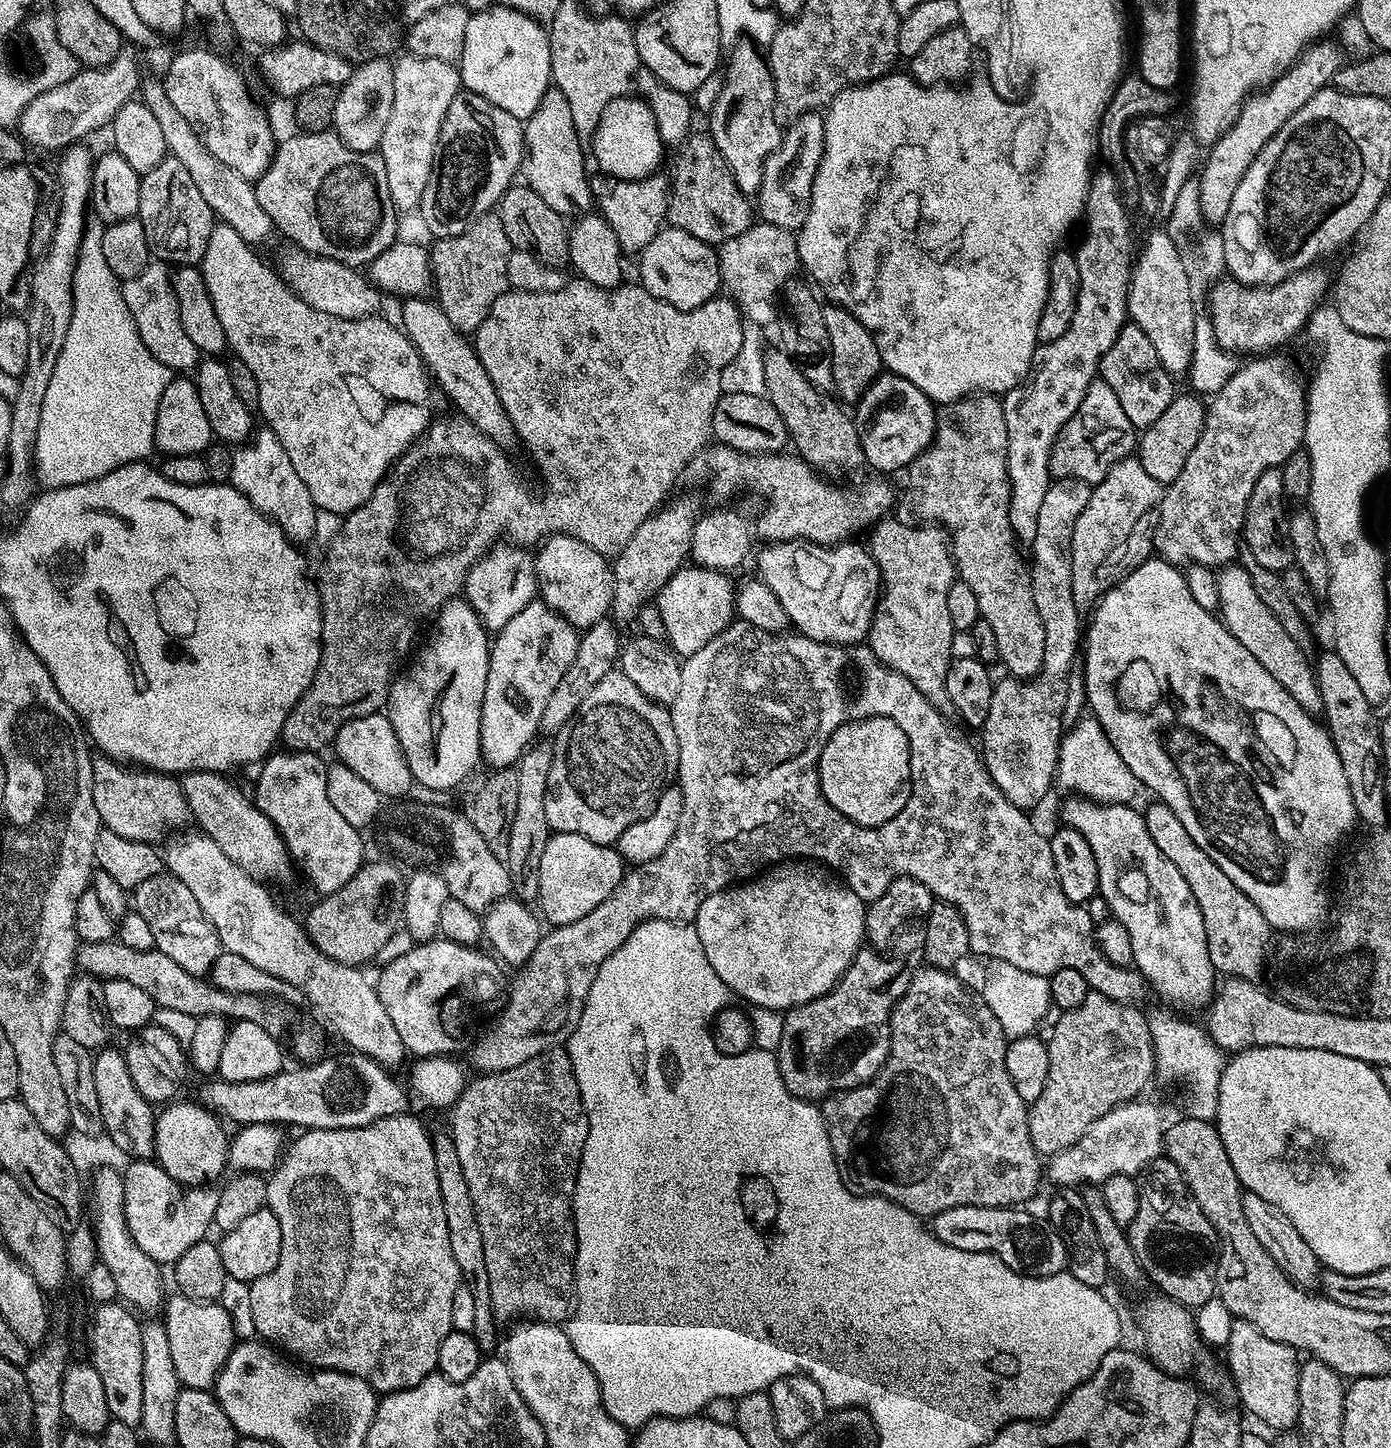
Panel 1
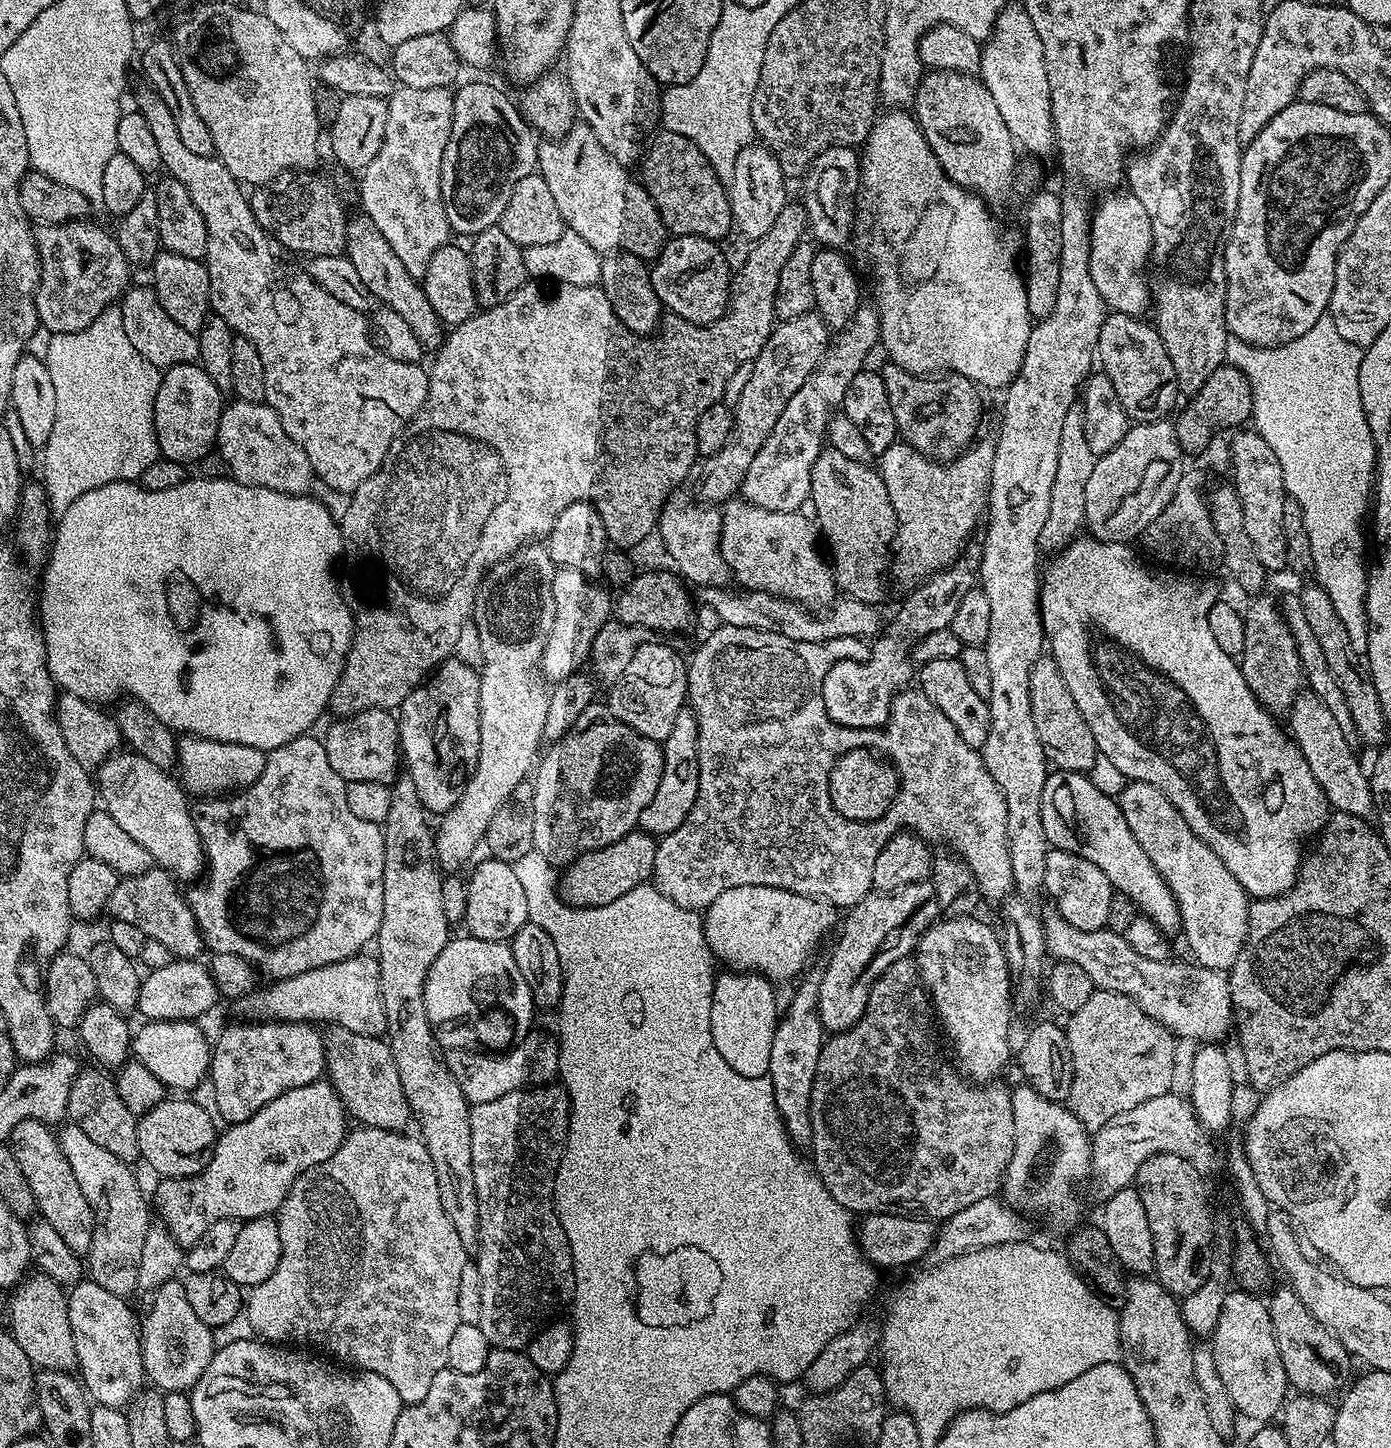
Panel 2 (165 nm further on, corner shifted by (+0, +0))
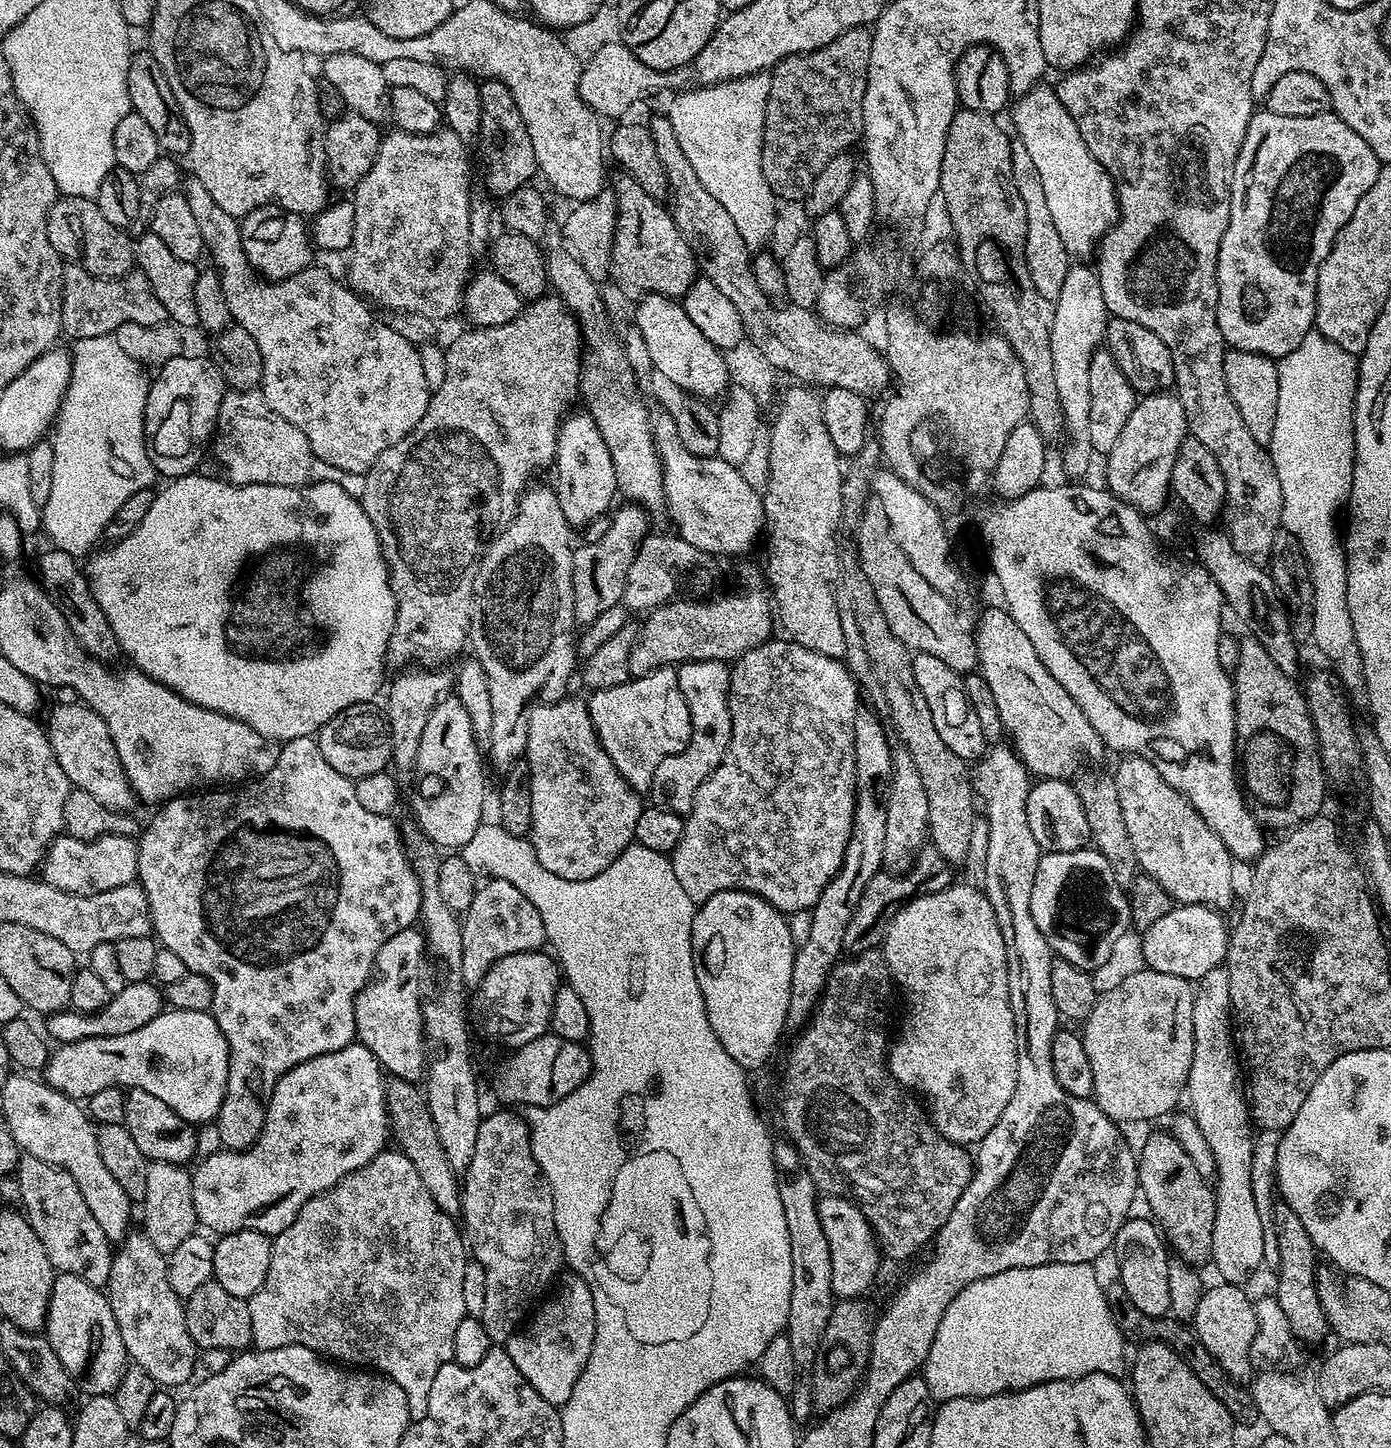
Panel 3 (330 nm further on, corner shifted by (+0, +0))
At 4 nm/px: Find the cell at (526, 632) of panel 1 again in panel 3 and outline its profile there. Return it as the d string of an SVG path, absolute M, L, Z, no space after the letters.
M631 502L623 506L625 508L617 507L611 513L606 534L602 534L598 542L581 543L581 548L579 545L572 553L572 585L576 595L575 623L577 625L587 626L590 622L594 622L594 618L598 618L598 614L603 614L604 611L610 610L610 606L623 601L627 570L634 561L640 543L650 532L648 527L650 516L645 509Z

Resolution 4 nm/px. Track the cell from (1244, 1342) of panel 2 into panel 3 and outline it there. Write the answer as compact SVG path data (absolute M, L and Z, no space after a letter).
M1217 1282L1218 1284L1205 1287L1202 1298L1198 1298L1198 1310L1190 1321L1196 1337L1210 1350L1214 1362L1226 1370L1230 1379L1244 1382L1253 1375L1250 1358L1250 1346L1256 1330L1256 1305L1238 1284Z

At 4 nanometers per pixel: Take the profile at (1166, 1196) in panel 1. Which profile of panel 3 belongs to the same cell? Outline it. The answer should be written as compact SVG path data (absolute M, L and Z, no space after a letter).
M1168 1130L1154 1133L1138 1148L1136 1169L1140 1179L1139 1195L1148 1203L1151 1219L1158 1225L1167 1247L1185 1264L1207 1265L1212 1258L1215 1191L1213 1185L1198 1174L1198 1166L1194 1166L1190 1154L1182 1150L1182 1142L1175 1140Z

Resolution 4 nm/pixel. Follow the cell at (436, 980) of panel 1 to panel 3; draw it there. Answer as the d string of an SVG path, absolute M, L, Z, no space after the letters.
M547 951L510 954L490 966L480 985L475 987L476 997L473 1000L471 997L470 1008L476 1011L475 1023L476 1020L480 1023L481 1030L490 1039L509 1044L507 1047L515 1050L549 1031L554 994L560 987L560 966Z

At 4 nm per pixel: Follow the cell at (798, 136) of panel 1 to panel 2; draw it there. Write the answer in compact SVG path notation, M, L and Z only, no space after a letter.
M846 144L830 146L813 162L803 177L804 197L802 203L808 212L808 232L817 245L843 249L848 240L848 231L854 228L854 220L848 216L840 216L844 208L840 203L848 195L855 193L860 187L860 162L862 156L855 147Z

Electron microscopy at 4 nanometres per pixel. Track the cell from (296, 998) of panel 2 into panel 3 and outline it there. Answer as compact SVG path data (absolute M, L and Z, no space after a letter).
M419 927L403 928L382 942L368 985L356 996L356 1040L378 1058L381 1069L398 1080L419 1081L426 1072L424 1010L420 1000L420 967L426 960L424 933Z

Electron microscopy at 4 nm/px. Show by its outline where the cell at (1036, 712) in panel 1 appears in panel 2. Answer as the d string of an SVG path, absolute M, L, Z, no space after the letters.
M1078 402L1070 406L1070 411L1062 422L1062 438L1058 442L1058 470L1054 473L1054 486L1050 489L1050 514L1040 535L1040 551L1044 554L1061 552L1077 539L1078 533L1085 527L1086 482L1094 471L1098 456L1094 451L1093 441L1092 444L1088 441L1088 432L1084 429L1084 415L1086 409L1083 403Z

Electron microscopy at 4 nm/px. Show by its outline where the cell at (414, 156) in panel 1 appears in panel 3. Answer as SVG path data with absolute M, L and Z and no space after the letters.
M392 130L389 136L387 133L381 139L374 166L370 166L362 182L356 184L351 197L354 206L354 238L346 283L357 296L373 305L393 308L391 311L396 314L426 314L426 318L437 322L443 322L447 316L461 311L464 290L474 263L470 246L474 164L468 161L468 148L469 145L458 138L458 134L447 130L430 134Z

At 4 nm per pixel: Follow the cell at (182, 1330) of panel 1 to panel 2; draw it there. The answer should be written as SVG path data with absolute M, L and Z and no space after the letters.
M179 1279L166 1281L151 1293L150 1300L152 1305L138 1324L145 1377L163 1393L187 1393L196 1385L198 1378L202 1378L212 1360L213 1329L208 1328L198 1314L194 1314L190 1298L186 1298L186 1290Z

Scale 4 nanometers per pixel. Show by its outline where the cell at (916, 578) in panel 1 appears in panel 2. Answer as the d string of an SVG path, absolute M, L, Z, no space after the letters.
M980 438L973 443L972 447L965 450L960 456L957 456L955 460L949 460L947 462L932 460L928 456L923 456L918 450L914 450L903 442L894 443L890 445L885 452L879 453L878 460L880 460L880 464L878 463L878 471L882 482L886 486L886 490L890 494L890 502L894 506L894 514L896 515L896 543L890 565L890 572L893 577L896 575L902 583L908 584L907 586L916 586L936 572L950 568L951 565L960 558L961 553L964 552L966 545L969 543L969 541L967 541L968 535L975 530L976 523L978 523L979 520L981 523L988 506L988 491L990 490L990 478L992 477L992 467L994 466L995 449L996 445L991 439L983 440L983 438Z

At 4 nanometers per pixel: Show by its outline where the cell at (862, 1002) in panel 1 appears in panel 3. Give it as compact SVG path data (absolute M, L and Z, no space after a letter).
M934 850L921 851L915 865L903 874L897 874L887 870L878 871L854 907L853 918L850 919L850 926L846 929L844 952L855 954L865 952L871 948L880 948L884 943L884 935L890 926L890 922L896 916L896 911L902 905L908 903L913 896L919 896L925 892L937 892L953 883L953 869L947 863L941 861L940 856Z

